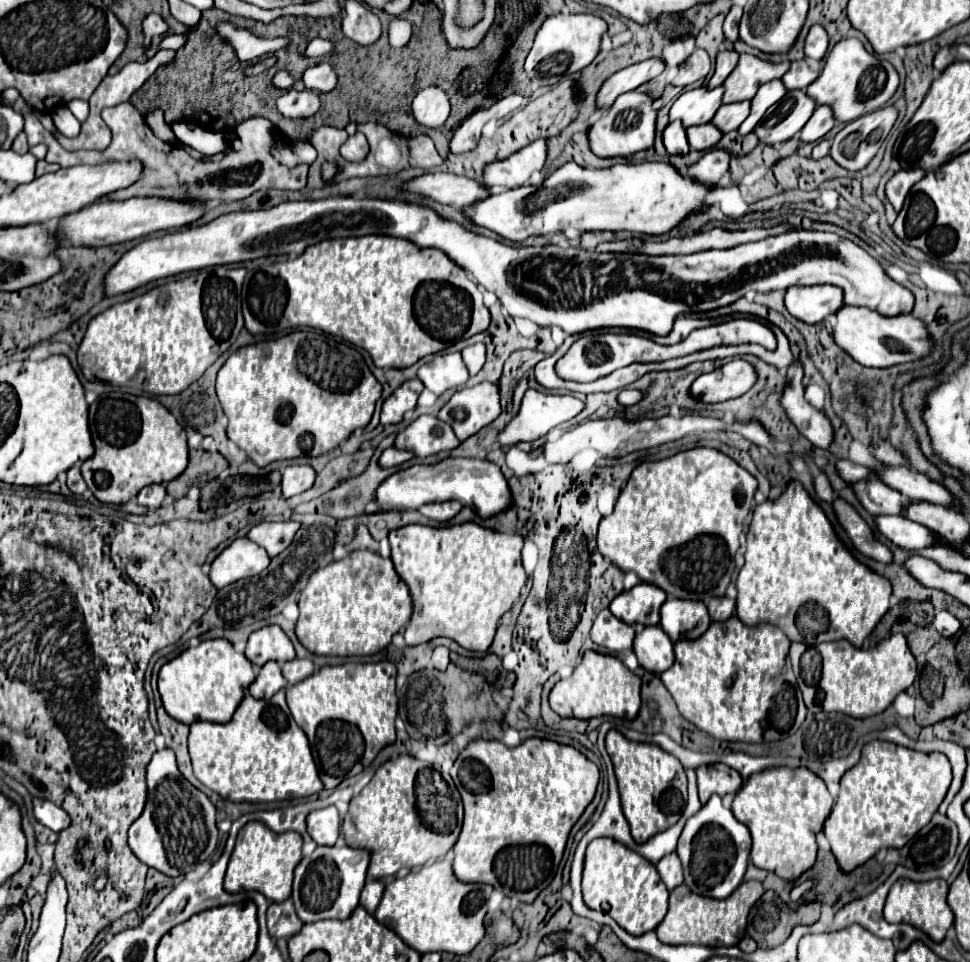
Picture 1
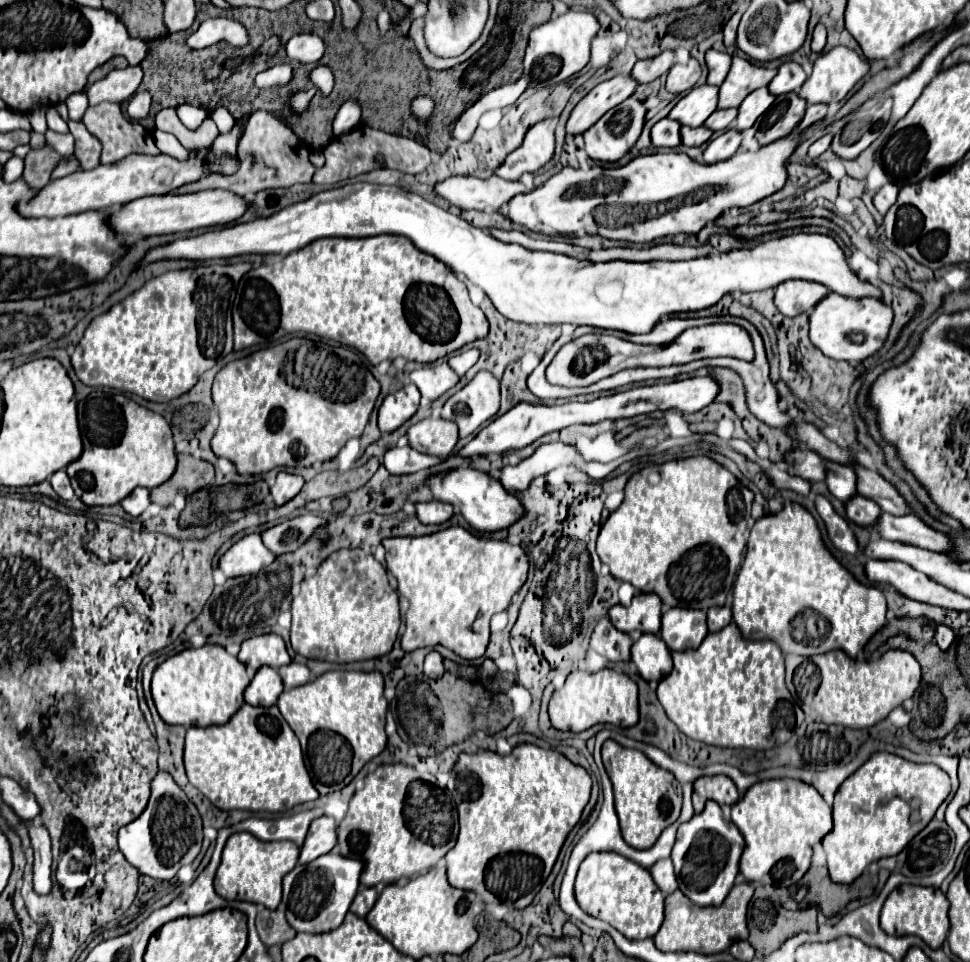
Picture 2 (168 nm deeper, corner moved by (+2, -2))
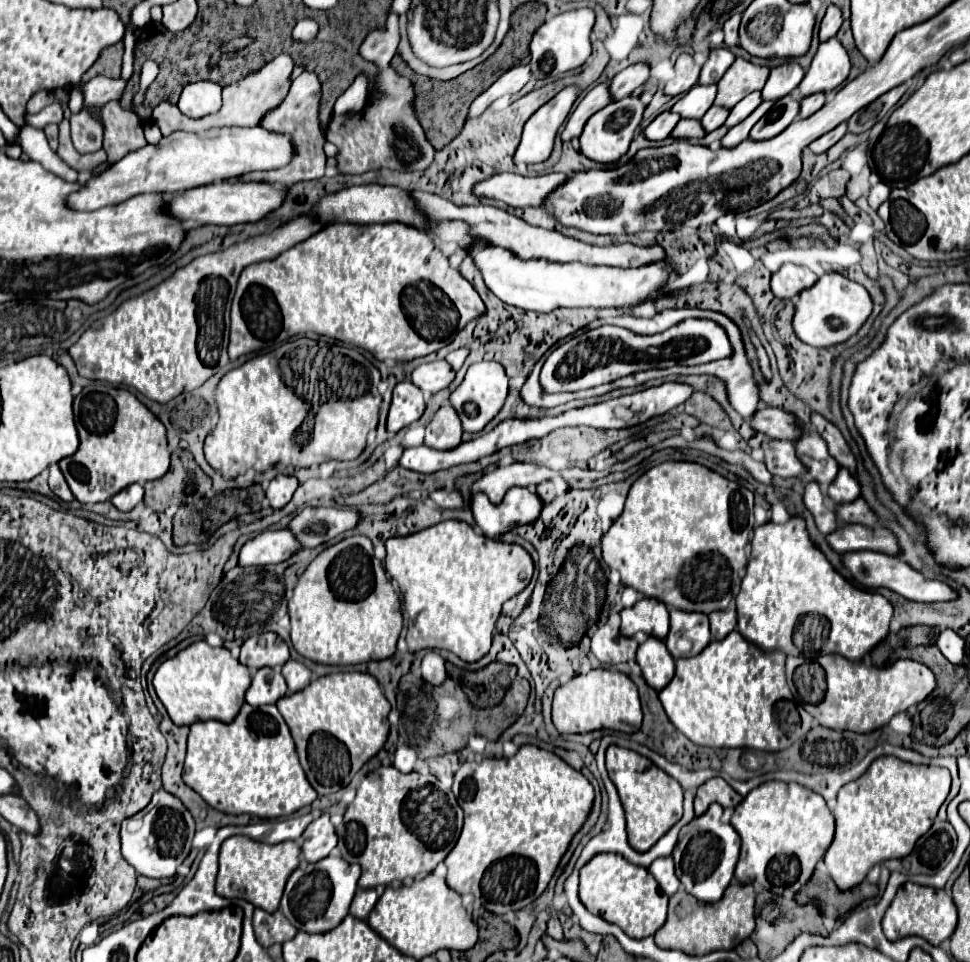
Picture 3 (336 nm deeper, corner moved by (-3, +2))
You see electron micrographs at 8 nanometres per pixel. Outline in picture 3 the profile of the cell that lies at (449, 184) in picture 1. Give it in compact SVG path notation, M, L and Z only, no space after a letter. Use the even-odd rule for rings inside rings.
M561 172L545 176L519 176L519 174L495 174L493 178L477 184L473 190L477 196L487 196L505 202L513 208L543 206L553 190L565 184L569 176Z

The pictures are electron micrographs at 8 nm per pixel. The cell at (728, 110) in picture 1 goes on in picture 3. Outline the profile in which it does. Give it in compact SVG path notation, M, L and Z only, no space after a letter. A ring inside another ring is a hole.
M711 106L711 108L705 112L705 116L701 118L701 126L703 126L705 132L713 132L713 130L717 130L719 126L723 126L723 122L727 120L727 116L729 116L729 110L725 110L725 108L721 108L721 106Z

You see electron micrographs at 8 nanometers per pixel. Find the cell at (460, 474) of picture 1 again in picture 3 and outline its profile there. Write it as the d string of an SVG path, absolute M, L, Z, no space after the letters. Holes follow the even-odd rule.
M513 486L499 506L491 504L487 496L473 496L471 510L481 532L487 538L495 538L513 530L515 526L535 522L543 510L543 500L527 488Z

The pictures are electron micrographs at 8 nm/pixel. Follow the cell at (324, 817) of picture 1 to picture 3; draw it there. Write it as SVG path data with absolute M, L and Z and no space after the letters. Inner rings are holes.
M325 812L305 828L301 838L301 854L307 862L315 864L325 856L329 856L335 846L337 846L337 834L329 820L329 814Z

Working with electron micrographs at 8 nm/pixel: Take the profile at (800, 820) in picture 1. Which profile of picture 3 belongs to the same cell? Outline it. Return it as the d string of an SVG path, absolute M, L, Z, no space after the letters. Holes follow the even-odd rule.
M765 782L761 786L757 786L755 790L751 790L745 800L735 808L733 818L731 818L731 826L737 830L737 834L741 836L741 856L735 868L735 878L741 884L761 884L765 890L773 892L773 894L783 894L787 888L791 894L797 894L811 878L815 864L819 862L819 858L823 858L823 854L827 852L829 844L833 842L833 832L835 832L835 820L831 810L827 808L825 800L791 782Z

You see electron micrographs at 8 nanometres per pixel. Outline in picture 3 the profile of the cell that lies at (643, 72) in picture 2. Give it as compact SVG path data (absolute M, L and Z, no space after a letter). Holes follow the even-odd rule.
M633 64L625 70L621 70L611 82L609 82L609 92L613 100L621 100L629 96L637 86L641 86L649 78L649 66L645 64Z

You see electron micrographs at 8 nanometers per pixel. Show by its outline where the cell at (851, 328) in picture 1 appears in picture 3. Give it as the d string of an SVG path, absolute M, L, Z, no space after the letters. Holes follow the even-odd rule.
M827 272L811 288L799 292L793 314L793 332L805 344L825 348L845 342L849 336L853 336L861 328L861 324L869 318L869 314L871 314L871 298L867 290L861 284L847 280L837 272Z

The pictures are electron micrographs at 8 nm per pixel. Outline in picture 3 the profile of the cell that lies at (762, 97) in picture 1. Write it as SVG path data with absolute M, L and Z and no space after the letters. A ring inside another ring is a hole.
M751 92L749 96L745 96L743 100L739 100L737 106L733 106L733 108L729 110L729 118L725 120L725 126L727 126L727 128L733 128L733 126L739 124L741 120L745 120L761 102L763 102L763 100L761 100L761 94L759 94L759 92Z

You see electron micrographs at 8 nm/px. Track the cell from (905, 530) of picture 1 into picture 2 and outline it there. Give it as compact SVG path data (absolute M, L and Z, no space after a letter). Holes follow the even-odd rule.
M854 496L848 504L846 504L846 514L852 522L856 522L862 528L868 528L872 524L876 524L876 520L880 518L882 510L876 502L864 498L864 496Z

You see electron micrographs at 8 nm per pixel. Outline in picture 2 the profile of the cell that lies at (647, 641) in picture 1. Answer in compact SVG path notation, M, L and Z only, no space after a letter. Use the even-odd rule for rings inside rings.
M642 634L638 642L632 644L632 662L636 664L640 676L644 680L662 680L664 676L668 676L668 672L672 670L672 656L668 646L664 644L664 640L658 634Z

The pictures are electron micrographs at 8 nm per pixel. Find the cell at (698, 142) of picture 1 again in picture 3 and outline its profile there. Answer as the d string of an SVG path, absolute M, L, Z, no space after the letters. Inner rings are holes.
M679 120L671 132L671 138L703 138L705 130L699 120Z

